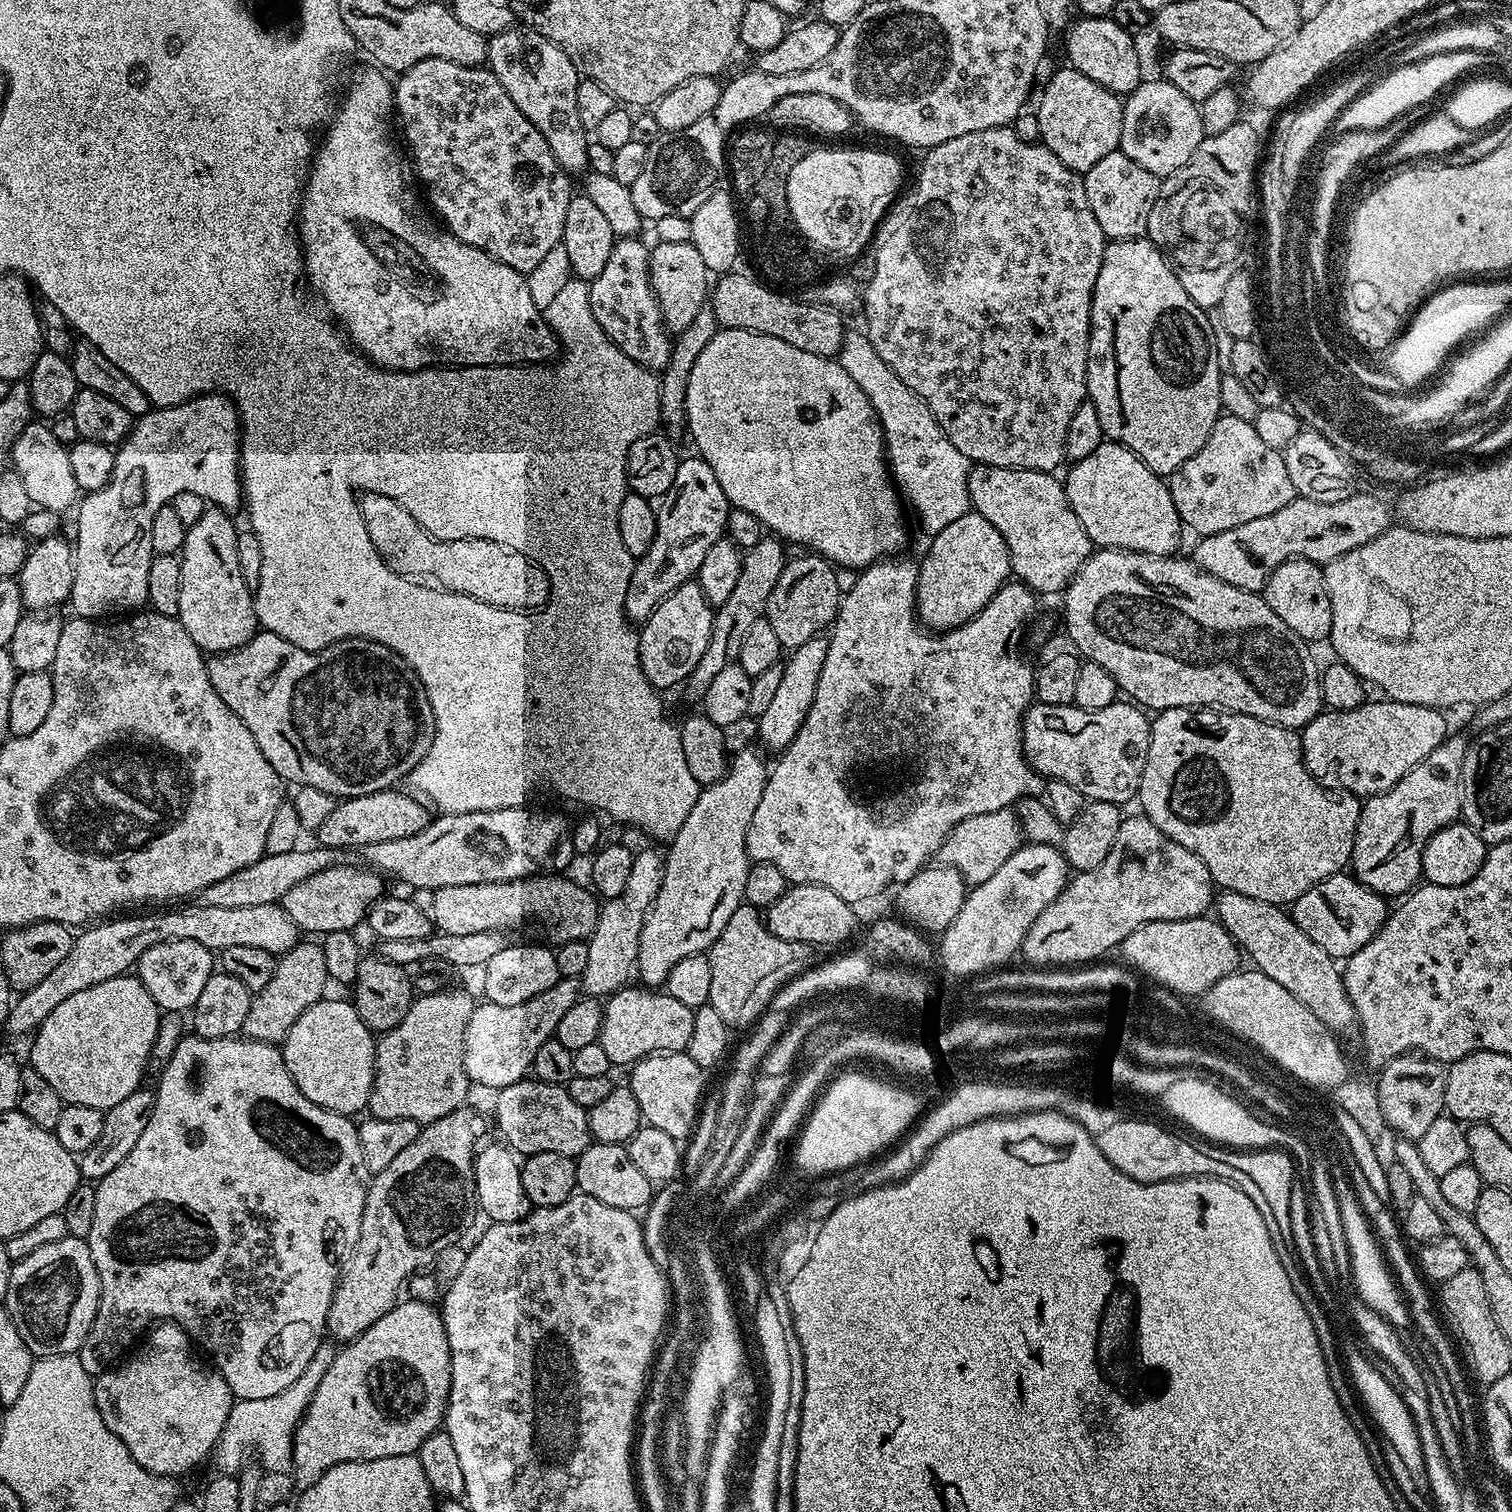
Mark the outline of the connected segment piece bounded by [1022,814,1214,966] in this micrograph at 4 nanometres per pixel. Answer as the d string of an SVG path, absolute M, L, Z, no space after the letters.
M1143 814L1135 815L1136 816L1125 815L1123 819L1121 819L1120 825L1118 826L1118 838L1114 838L1114 846L1110 846L1110 854L1106 854L1106 862L1102 862L1102 866L1094 866L1094 870L1076 872L1058 894L1058 898L1054 898L1054 902L1050 902L1050 906L1046 906L1046 910L1042 910L1042 914L1038 914L1038 918L1034 918L1034 926L1030 926L1030 930L1024 939L1024 947L1022 949L1022 956L1028 959L1025 961L1027 961L1029 965L1084 966L1089 962L1096 962L1104 958L1099 958L1099 956L1106 955L1111 948L1119 949L1121 945L1123 945L1125 938L1134 930L1141 928L1143 924L1158 922L1159 920L1185 920L1186 918L1194 918L1195 916L1205 915L1205 913L1213 907L1214 885L1212 882L1212 875L1210 874L1210 870L1206 870L1202 858L1198 858L1198 854L1186 850L1186 846L1178 846L1178 842L1174 842L1166 834L1162 834L1162 830L1158 830L1158 826L1154 826L1154 822L1150 822L1147 816Z

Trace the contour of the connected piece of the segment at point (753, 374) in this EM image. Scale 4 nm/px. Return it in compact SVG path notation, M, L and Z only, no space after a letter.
M720 328L714 334L714 338L710 338L706 350L698 354L694 370L690 370L690 382L686 386L686 414L688 415L686 428L690 436L692 432L692 440L696 443L695 451L708 463L710 470L714 470L718 486L722 486L722 494L726 494L729 505L733 508L750 510L750 514L754 514L754 518L758 518L758 522L771 535L789 545L801 544L804 547L801 549L811 549L813 553L823 556L825 560L841 569L844 567L863 570L881 558L888 558L905 551L904 543L908 540L908 528L904 525L904 512L900 509L902 496L893 481L888 457L885 455L883 428L869 398L843 369L839 359L806 354L806 350L798 350L798 346L782 342L782 338L770 338L757 332L748 332L744 328Z

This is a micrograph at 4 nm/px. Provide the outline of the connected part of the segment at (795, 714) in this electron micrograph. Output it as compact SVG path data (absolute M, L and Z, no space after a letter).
M823 635L810 638L802 646L791 649L792 656L783 661L782 682L774 690L774 698L766 714L758 717L760 724L760 740L773 754L779 754L794 742L810 706L814 702L814 690L818 690L818 674L822 674L822 662L826 662L827 639Z

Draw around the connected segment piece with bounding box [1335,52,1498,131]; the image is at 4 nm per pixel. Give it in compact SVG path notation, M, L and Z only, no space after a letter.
M1447 52L1414 62L1410 66L1393 68L1372 87L1366 89L1361 100L1350 102L1340 112L1335 127L1340 130L1370 131L1372 128L1386 127L1404 112L1419 104L1428 104L1447 84L1463 78L1467 72L1476 72L1479 68L1495 69L1497 62L1490 52Z

